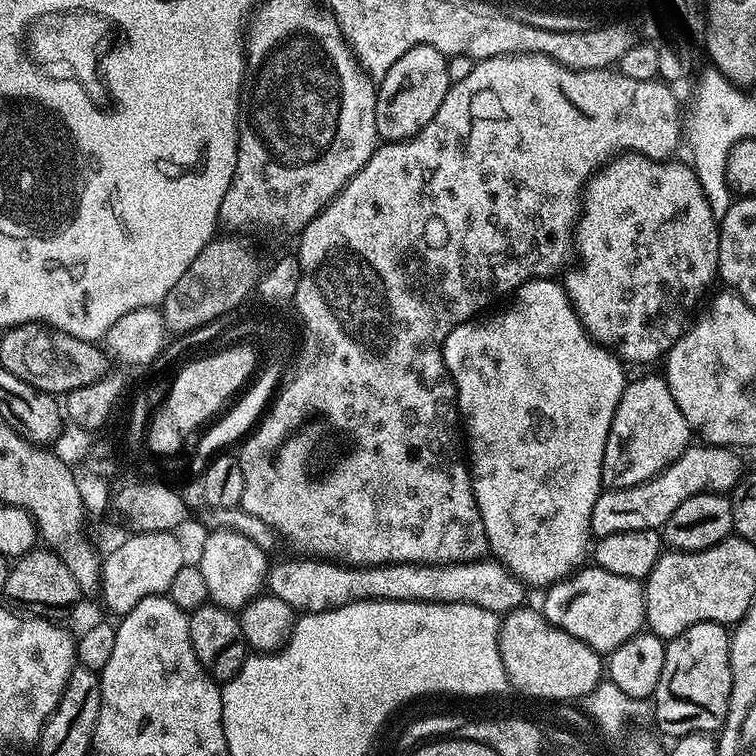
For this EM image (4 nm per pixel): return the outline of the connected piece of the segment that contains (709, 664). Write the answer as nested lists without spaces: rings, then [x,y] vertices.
[[[698,622],[667,641],[664,653],[666,662],[662,662],[662,678],[658,678],[654,697],[657,726],[671,738],[719,733],[730,702],[729,629],[723,624]]]

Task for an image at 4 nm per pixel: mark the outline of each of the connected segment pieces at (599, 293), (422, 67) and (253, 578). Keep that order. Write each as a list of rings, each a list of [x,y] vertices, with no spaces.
[[[616,154],[603,166],[596,169],[582,188],[582,203],[578,219],[574,224],[574,254],[580,259],[580,265],[563,273],[562,285],[564,293],[572,304],[580,320],[581,327],[590,340],[600,346],[616,344],[614,352],[625,365],[652,364],[656,359],[663,357],[676,344],[676,340],[686,331],[686,325],[693,315],[692,307],[700,300],[700,295],[707,290],[718,276],[718,242],[720,229],[714,214],[710,210],[710,202],[706,202],[706,194],[696,177],[696,169],[687,163],[675,164],[675,159],[653,158],[647,154]]]
[[[414,46],[390,66],[376,90],[376,135],[381,141],[409,140],[438,114],[438,106],[442,106],[442,98],[446,98],[450,87],[447,64],[447,59],[434,46]]]
[[[212,530],[207,534],[209,536],[200,548],[198,567],[209,601],[229,610],[245,608],[251,600],[265,591],[266,577],[270,569],[269,557],[261,548],[254,546],[252,540],[242,538],[242,534],[227,530]]]

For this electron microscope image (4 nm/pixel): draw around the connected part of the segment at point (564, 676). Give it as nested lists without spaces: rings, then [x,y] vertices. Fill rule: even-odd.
[[[529,606],[515,608],[514,611],[507,613],[500,621],[498,655],[508,664],[510,682],[521,684],[527,692],[541,692],[550,694],[560,702],[576,702],[582,696],[593,691],[602,681],[602,656],[586,646],[578,638],[566,634],[561,628],[553,628],[549,620],[544,617],[543,611],[536,612]]]

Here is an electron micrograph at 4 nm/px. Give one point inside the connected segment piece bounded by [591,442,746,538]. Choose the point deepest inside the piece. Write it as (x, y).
(707, 468)

